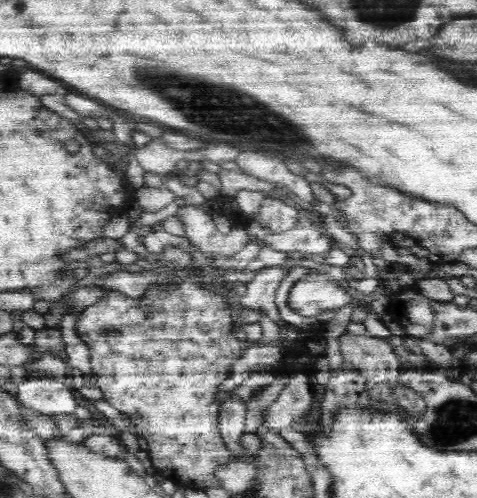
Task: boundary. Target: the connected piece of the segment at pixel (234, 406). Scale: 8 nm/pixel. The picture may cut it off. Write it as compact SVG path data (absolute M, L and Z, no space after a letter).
M227 390L226 398L217 406L217 425L220 436L230 452L236 454L235 460L247 462L243 448L237 445L237 438L244 434L244 420L246 414L246 400L242 395L236 395L233 390Z

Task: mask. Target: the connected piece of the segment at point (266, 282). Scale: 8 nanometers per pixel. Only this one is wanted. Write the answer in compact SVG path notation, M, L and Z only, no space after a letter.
M294 253L285 263L280 266L272 266L272 268L263 268L257 273L252 280L247 283L246 292L242 296L236 297L236 307L240 316L234 317L229 332L234 333L244 328L245 320L243 320L244 310L260 309L272 322L278 324L282 328L294 328L294 325L288 324L282 320L278 306L276 306L276 289L280 281L286 276L284 268L286 266L296 266L304 256L300 253Z

